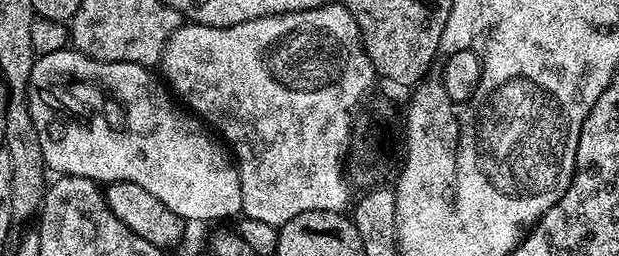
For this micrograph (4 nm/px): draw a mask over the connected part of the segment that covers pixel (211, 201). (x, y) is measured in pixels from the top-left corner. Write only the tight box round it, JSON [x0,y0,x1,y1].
[26,47,242,223]

